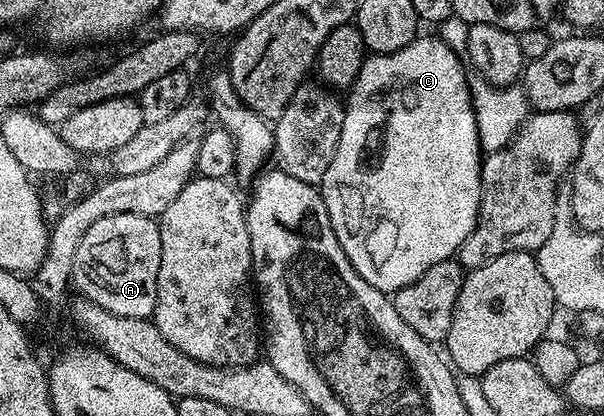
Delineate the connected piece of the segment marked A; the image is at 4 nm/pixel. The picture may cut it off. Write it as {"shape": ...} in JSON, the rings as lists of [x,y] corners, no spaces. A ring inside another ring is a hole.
{"shape":[[[124,213],[107,215],[91,227],[87,235],[79,239],[79,247],[73,256],[75,289],[86,301],[99,303],[116,317],[152,318],[157,298],[157,276],[161,258],[161,227],[154,218]]]}

